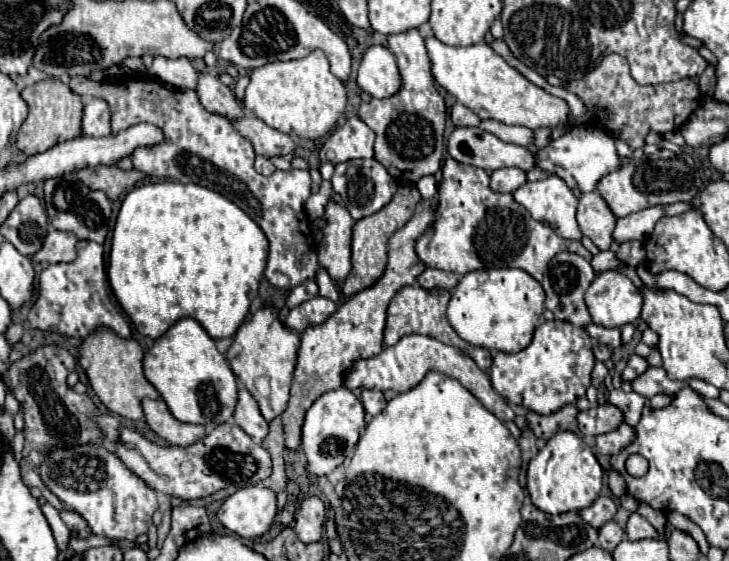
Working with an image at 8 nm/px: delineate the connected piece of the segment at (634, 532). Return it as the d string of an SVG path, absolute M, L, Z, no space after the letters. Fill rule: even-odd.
M632 512L628 518L626 536L628 540L644 540L644 538L658 538L658 532L646 518L642 518L638 512Z

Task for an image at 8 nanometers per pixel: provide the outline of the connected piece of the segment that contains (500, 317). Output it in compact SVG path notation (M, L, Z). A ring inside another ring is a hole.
M496 268L468 272L456 286L446 316L450 326L466 342L500 352L524 350L544 312L544 288L524 270Z

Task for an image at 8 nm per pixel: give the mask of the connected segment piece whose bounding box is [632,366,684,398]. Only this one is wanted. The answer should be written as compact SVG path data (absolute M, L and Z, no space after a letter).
M648 368L642 376L638 376L634 382L632 382L632 390L646 396L646 398L652 398L656 394L668 394L668 396L674 396L676 390L680 390L684 386L684 382L678 382L678 380L670 380L664 372L664 368Z

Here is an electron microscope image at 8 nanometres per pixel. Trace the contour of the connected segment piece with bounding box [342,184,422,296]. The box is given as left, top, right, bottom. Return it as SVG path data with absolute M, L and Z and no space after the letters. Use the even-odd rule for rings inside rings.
M402 184L396 192L396 198L392 198L392 202L388 206L384 206L384 210L368 216L368 218L362 218L354 224L354 232L352 232L352 270L346 276L346 280L342 282L344 296L356 294L356 292L372 286L380 278L380 274L384 272L384 266L386 266L388 238L414 216L420 198L422 196L420 196L420 192L414 184Z

